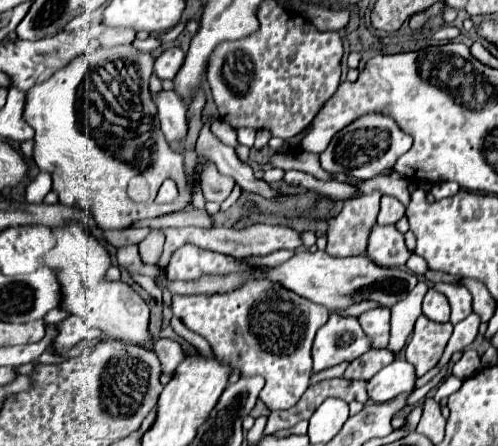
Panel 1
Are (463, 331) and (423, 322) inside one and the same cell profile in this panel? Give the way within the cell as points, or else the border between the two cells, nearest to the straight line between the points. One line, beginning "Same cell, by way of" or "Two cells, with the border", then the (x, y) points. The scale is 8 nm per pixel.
Two cells, with the border (417, 378), (424, 376), (439, 362), (450, 341), (450, 337), (452, 337), (455, 324)

